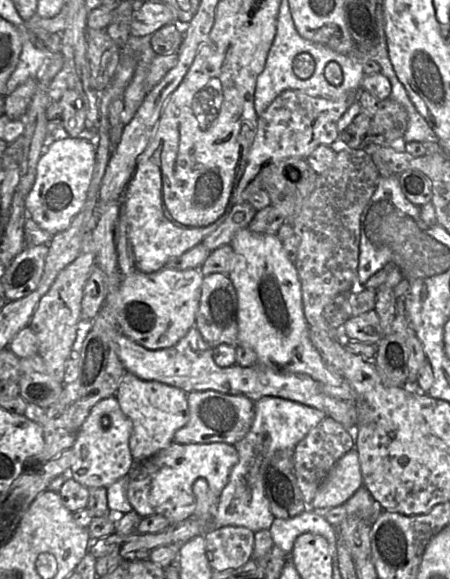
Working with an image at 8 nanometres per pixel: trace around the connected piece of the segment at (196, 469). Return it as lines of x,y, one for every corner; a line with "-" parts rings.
172,442
152,457
135,462
129,475
127,498
133,510
141,517
160,514
172,525
192,517
196,508
196,499
192,490
198,478
208,482
210,490
220,496
229,480
231,469
239,460
233,445
216,442
208,444
181,445

